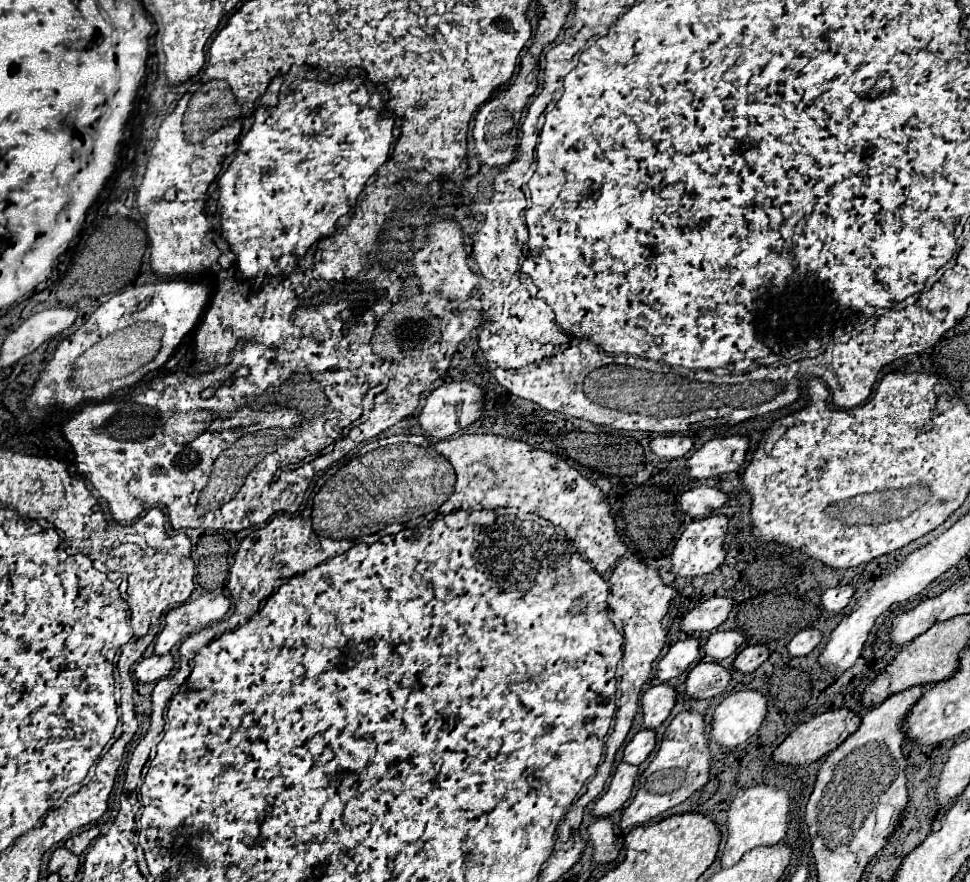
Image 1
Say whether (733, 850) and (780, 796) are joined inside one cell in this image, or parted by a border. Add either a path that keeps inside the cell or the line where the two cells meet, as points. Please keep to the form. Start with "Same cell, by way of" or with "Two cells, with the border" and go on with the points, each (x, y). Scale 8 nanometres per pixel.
Same cell, by way of (761, 812)

